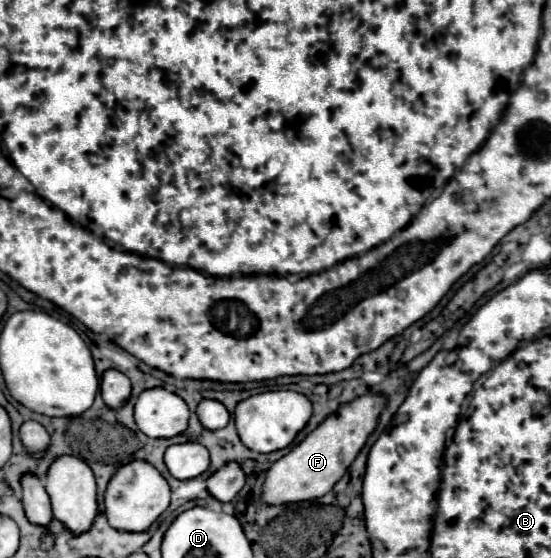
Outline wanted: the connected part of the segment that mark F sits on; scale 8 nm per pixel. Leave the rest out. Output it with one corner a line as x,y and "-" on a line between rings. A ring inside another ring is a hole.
365,393
341,405
335,413
325,417
325,421
319,423
315,431
311,431
285,457
271,465
263,485
263,501
269,505
299,503
323,497
327,491
331,491
333,485
345,475
349,465
355,461
359,451
367,443
369,435
375,431
385,405
387,405
385,395

